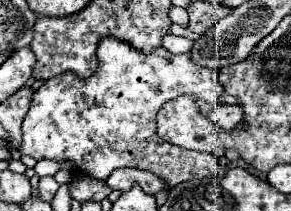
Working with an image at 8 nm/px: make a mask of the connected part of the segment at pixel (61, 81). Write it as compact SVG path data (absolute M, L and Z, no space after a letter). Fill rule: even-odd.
M105 37L99 41L97 59L99 59L97 71L89 79L65 73L45 81L43 87L37 89L31 101L31 109L23 119L23 129L21 129L23 145L19 147L21 153L31 155L35 159L53 159L59 163L73 159L77 163L77 169L91 173L93 179L107 179L111 171L119 167L137 167L155 173L165 181L167 187L175 187L177 183L189 179L203 179L203 177L221 179L225 175L227 169L219 165L217 157L163 141L157 135L157 121L155 121L155 115L161 109L161 105L183 93L195 93L205 101L219 105L225 91L217 79L217 71L209 67L199 67L191 61L189 55L173 55L165 47L157 47L157 51L143 55L143 51L135 51L135 47L129 47L129 43L113 37Z

